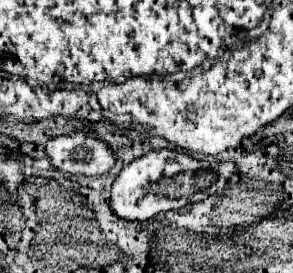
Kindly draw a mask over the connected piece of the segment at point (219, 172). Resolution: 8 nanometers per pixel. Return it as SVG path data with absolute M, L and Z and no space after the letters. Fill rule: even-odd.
M151 150L149 154L133 160L125 166L117 180L111 186L111 208L117 216L127 220L149 220L161 212L183 208L191 202L201 202L211 194L217 194L225 188L229 178L237 174L237 164L233 160L227 162L209 162L195 160L189 154L177 150Z

